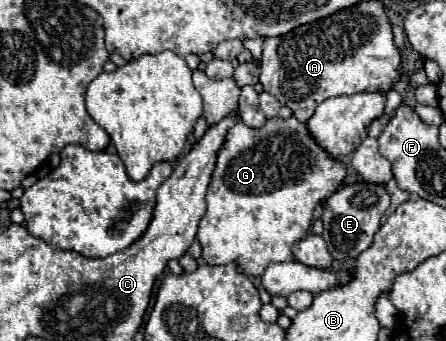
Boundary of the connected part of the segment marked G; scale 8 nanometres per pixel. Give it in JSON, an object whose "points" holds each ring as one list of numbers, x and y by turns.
{"points":[[293,115,289,119,269,119,265,127,261,129,251,129,251,127,245,127,241,121,229,129,229,135,227,135,227,141,223,145,223,149,219,151,217,155,217,165,215,165,215,171,213,171,213,181,209,185,209,191,207,191,207,213,205,217,201,219,199,223,199,231,197,231,197,241,201,243,201,259,209,265,229,265,229,263,237,263,239,269,245,273,245,275,263,275,265,267,269,263,277,263,277,261,291,261,293,259,293,253,291,253,291,247,297,239,305,239,305,235,309,233,311,229,311,221,313,221,313,209,319,201,327,199,345,179,345,165,333,157,329,157,315,141,313,137,309,135,309,129,305,123,299,123,297,119,293,119]]}

